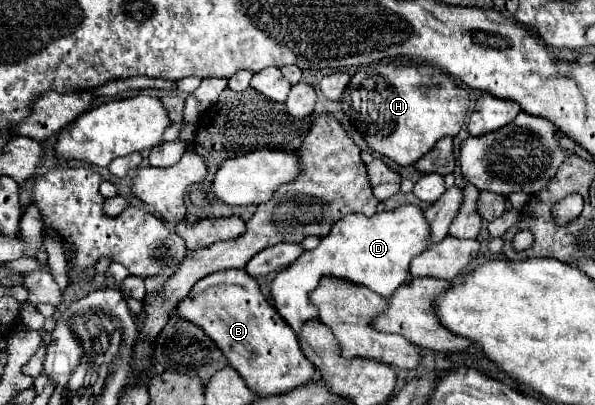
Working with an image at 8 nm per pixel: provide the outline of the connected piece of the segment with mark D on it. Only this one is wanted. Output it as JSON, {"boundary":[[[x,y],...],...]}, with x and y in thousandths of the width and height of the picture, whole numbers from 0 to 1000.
{"boundary":[[[681,504],[671,509],[664,519],[647,519],[627,533],[613,533],[613,528],[583,528],[576,533],[570,548],[563,548],[560,568],[553,583],[539,588],[539,602],[529,617],[516,617],[503,642],[496,642],[492,652],[486,652],[482,662],[476,662],[455,696],[452,726],[455,726],[455,756],[466,760],[466,775],[492,810],[492,820],[499,820],[503,830],[503,810],[519,795],[519,790],[536,790],[536,765],[533,756],[523,746],[519,726],[536,706],[539,686],[573,686],[580,696],[590,701],[603,701],[613,706],[620,716],[627,716],[630,726],[654,736],[664,711],[671,711],[671,701],[684,696],[687,681],[687,652],[691,642],[708,627],[711,617],[718,617],[718,598],[721,593],[721,553],[714,543],[714,528],[704,509],[694,504]]]}

